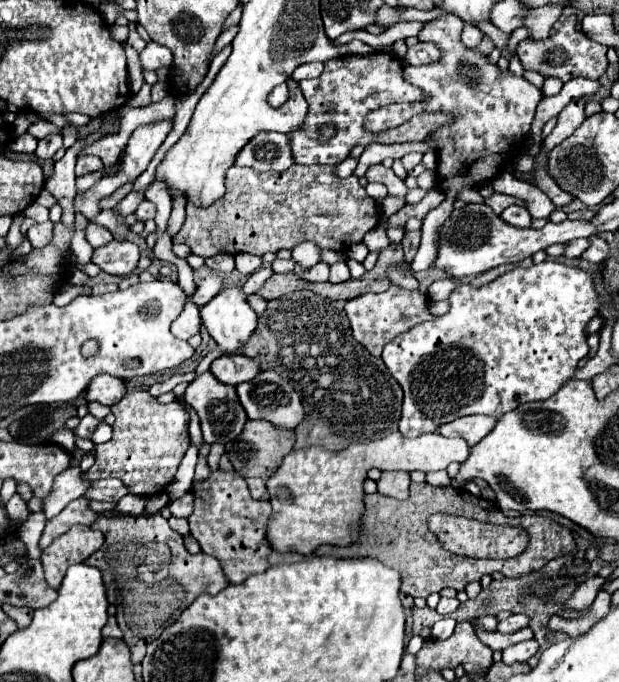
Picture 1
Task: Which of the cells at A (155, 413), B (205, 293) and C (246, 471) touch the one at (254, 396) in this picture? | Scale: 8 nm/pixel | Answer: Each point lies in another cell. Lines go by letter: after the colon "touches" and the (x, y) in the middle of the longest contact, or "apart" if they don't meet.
A: apart
B: apart
C: touches (272, 422)

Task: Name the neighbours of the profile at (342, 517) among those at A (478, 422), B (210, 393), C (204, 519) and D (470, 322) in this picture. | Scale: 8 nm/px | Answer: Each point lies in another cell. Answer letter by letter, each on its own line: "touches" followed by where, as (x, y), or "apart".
A: touches (455, 436)
B: apart
C: touches (266, 525)
D: touches (415, 436)

